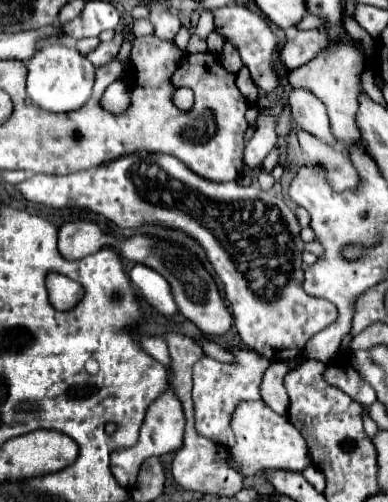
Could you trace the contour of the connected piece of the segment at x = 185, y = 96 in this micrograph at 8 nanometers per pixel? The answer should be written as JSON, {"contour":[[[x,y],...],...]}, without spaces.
{"contour":[[[178,87],[178,89],[174,91],[174,95],[172,95],[172,103],[174,103],[180,111],[190,111],[190,107],[192,107],[192,103],[194,103],[194,93],[192,93],[192,89],[188,89],[188,87]]]}

